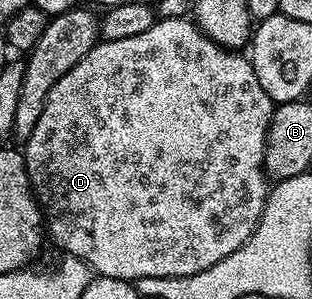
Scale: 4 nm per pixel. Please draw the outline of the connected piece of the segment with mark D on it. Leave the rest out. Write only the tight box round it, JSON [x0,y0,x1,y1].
[23,16,275,283]

